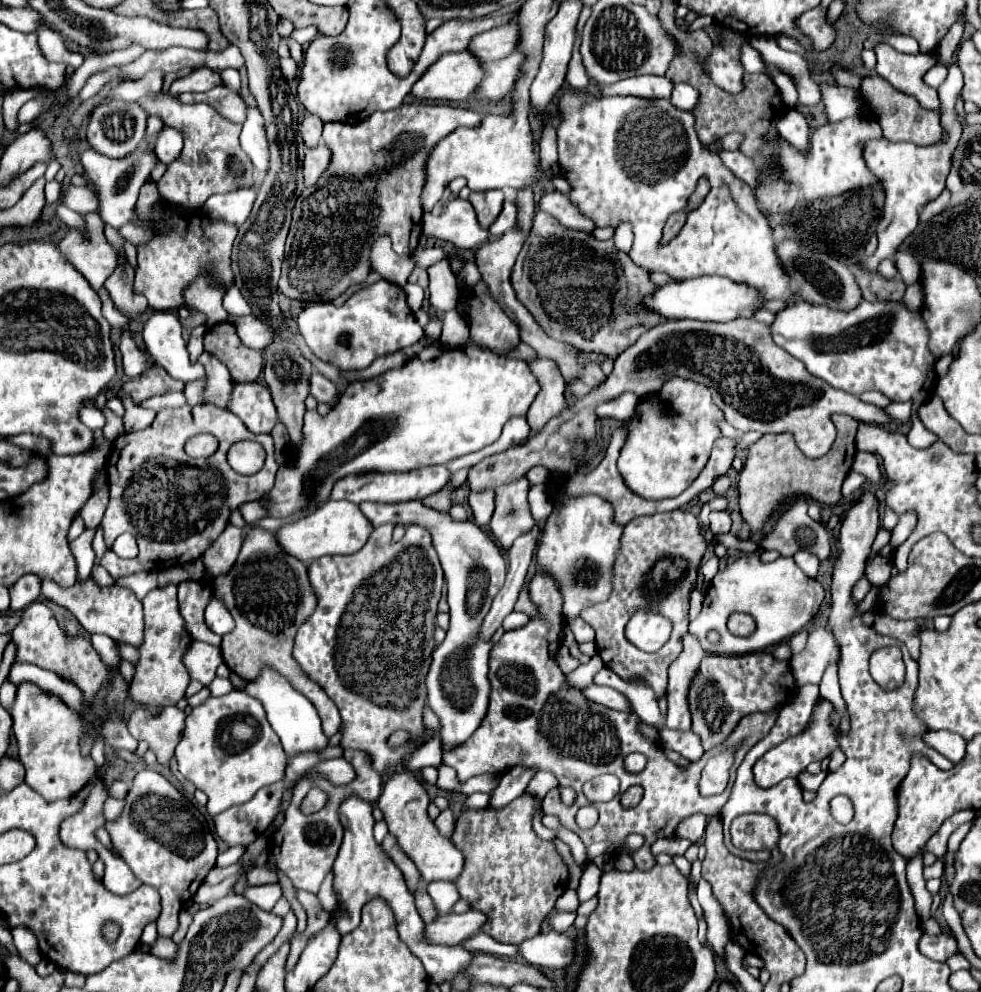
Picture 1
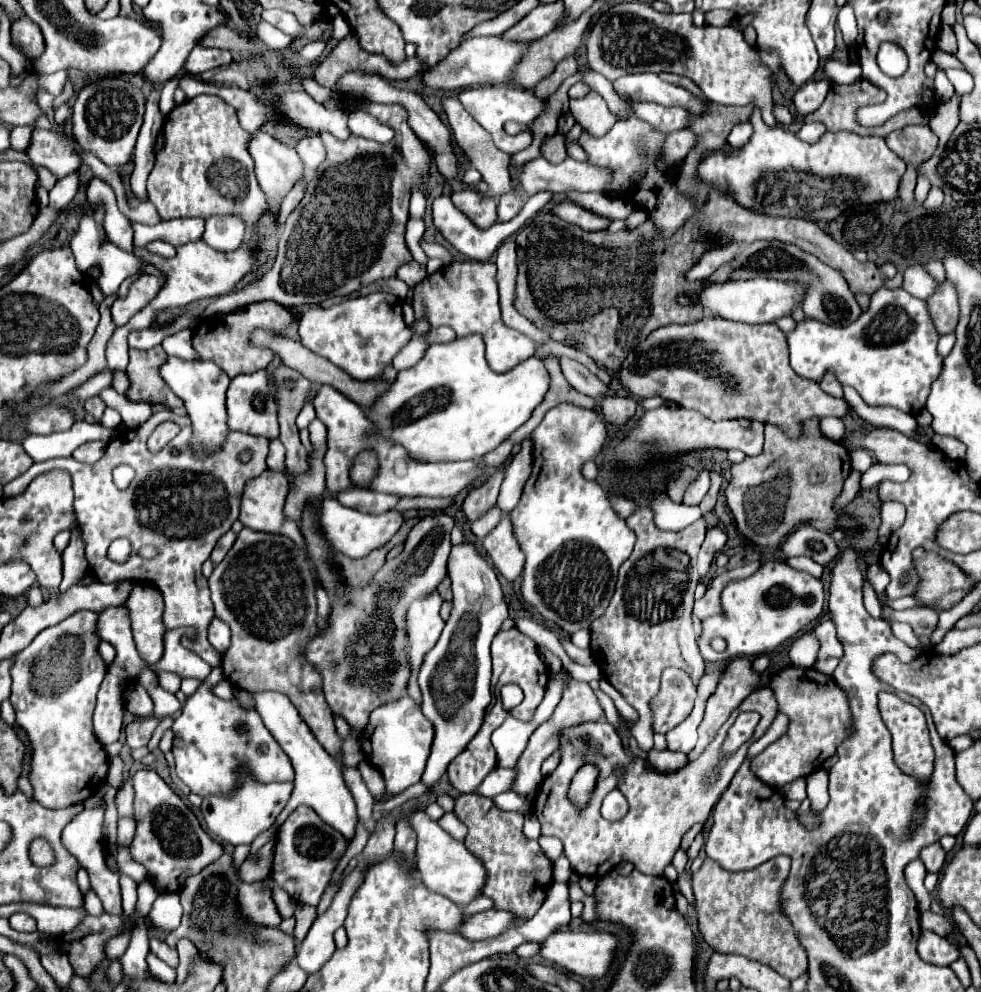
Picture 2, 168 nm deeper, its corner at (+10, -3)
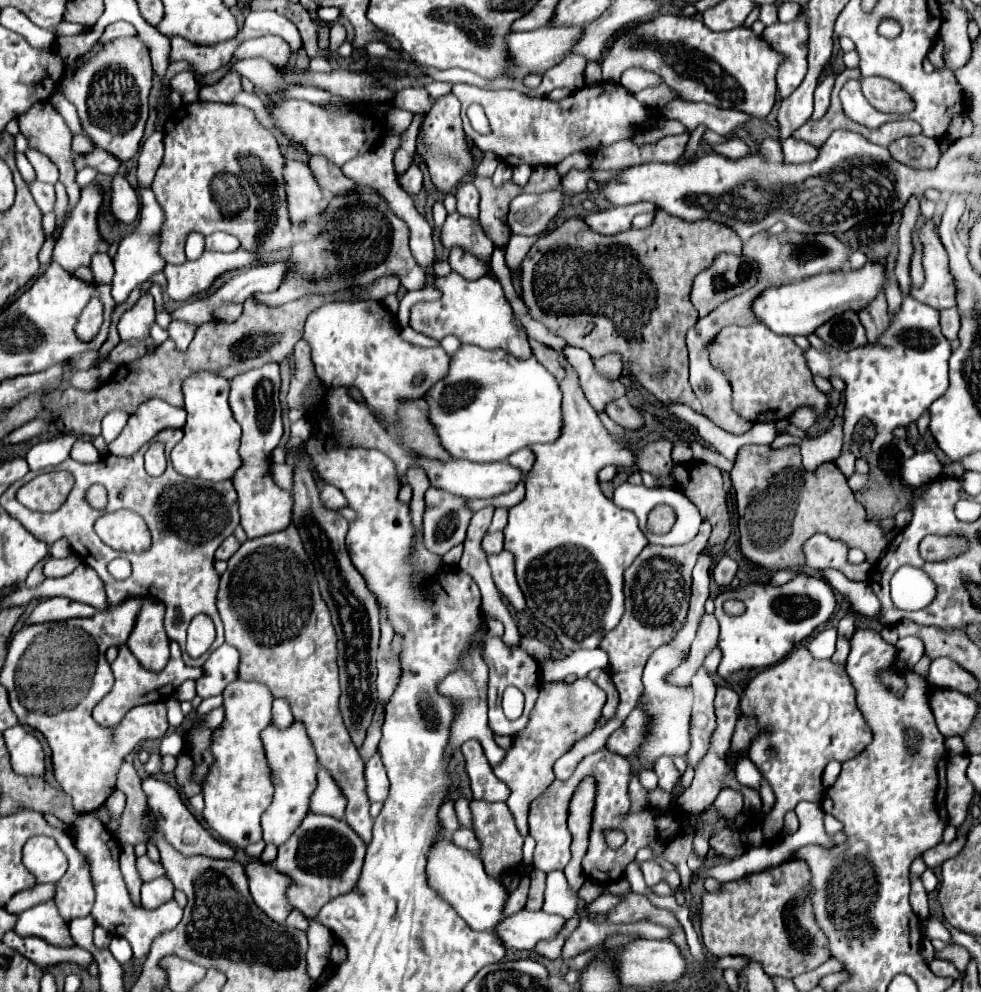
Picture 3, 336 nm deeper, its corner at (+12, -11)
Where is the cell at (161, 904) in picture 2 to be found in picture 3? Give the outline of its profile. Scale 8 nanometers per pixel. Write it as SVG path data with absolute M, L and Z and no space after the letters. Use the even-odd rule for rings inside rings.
M80 814L76 818L76 822L72 824L72 828L74 828L74 834L72 834L74 846L86 856L86 860L90 864L92 886L94 886L94 892L96 892L96 900L94 900L90 916L94 918L94 922L98 926L108 930L112 936L126 938L132 944L132 950L134 950L136 958L144 958L150 952L150 946L152 946L156 936L160 936L160 934L178 926L178 922L182 920L182 908L174 900L162 904L156 910L136 908L130 900L130 894L126 890L122 872L120 872L120 864L118 864L120 844L118 844L118 840L90 814Z

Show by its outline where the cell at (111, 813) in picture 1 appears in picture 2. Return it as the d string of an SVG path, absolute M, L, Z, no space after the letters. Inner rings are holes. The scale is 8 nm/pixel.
M118 818L118 844L130 848L136 836L136 820L132 818Z

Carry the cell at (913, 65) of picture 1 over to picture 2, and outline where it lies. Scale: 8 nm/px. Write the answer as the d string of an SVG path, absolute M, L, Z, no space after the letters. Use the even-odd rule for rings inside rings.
M882 42L882 52L878 56L878 66L888 76L902 76L908 68L908 58L904 50L894 42Z

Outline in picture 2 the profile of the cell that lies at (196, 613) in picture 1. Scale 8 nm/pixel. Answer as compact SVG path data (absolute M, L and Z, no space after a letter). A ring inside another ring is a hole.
M160 412L150 416L142 426L126 430L122 434L118 434L108 446L106 452L102 456L102 460L94 462L94 464L82 464L76 462L74 458L54 458L54 460L46 460L46 462L38 462L32 464L32 468L28 472L18 476L18 478L8 482L4 486L4 496L18 496L22 494L28 484L37 476L42 474L44 470L52 470L52 468L64 468L72 474L72 485L74 490L74 512L76 512L76 522L78 522L78 530L84 538L86 544L86 554L88 554L88 564L90 564L90 572L96 576L96 580L104 582L104 584L112 584L112 582L120 582L120 580L132 580L132 582L146 582L146 584L154 584L160 592L162 592L164 600L163 622L166 630L174 630L174 628L194 627L198 628L198 640L192 642L188 638L182 638L182 646L194 654L198 654L202 660L206 660L212 668L220 666L218 654L212 648L212 644L208 642L208 627L214 620L214 606L210 600L210 590L208 590L208 580L202 576L202 565L208 558L210 552L214 548L214 544L218 542L218 538L232 528L232 522L238 518L240 512L240 498L244 492L244 484L250 478L260 476L266 470L266 456L268 456L268 444L270 440L266 440L264 436L250 436L250 434L242 434L242 432L230 432L228 442L222 446L220 452L216 452L212 458L208 460L198 460L190 454L188 448L188 440L190 440L192 428L190 428L190 418L188 416L176 416L174 412ZM164 420L172 420L180 426L180 434L158 454L148 452L146 448L146 440L152 434L152 430L164 422ZM116 450L130 450L130 452L116 452ZM172 450L178 450L178 454L172 454ZM244 450L252 450L252 458L250 462L242 464L240 454ZM118 464L130 464L136 470L136 478L132 482L132 486L124 492L120 492L114 482L112 482L112 470ZM116 538L128 538L132 552L130 558L126 562L114 562L108 558L108 546L112 540ZM144 544L152 544L160 548L160 554L153 559L144 559L138 556L138 548Z

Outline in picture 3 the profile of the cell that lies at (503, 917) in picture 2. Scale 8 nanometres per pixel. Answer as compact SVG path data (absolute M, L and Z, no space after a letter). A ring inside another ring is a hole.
M520 910L518 914L500 920L494 934L506 948L532 950L538 940L552 938L562 924L564 924L564 918L560 916L552 916L542 910L538 912Z

